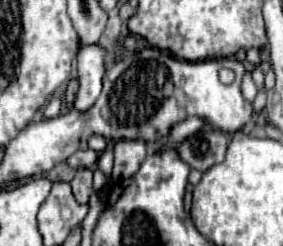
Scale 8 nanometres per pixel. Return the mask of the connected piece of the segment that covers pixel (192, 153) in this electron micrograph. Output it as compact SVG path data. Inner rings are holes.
M204 128L204 130L188 136L182 144L178 144L176 152L190 168L204 172L212 164L218 164L224 160L226 148L228 148L226 132L214 130L214 128Z

